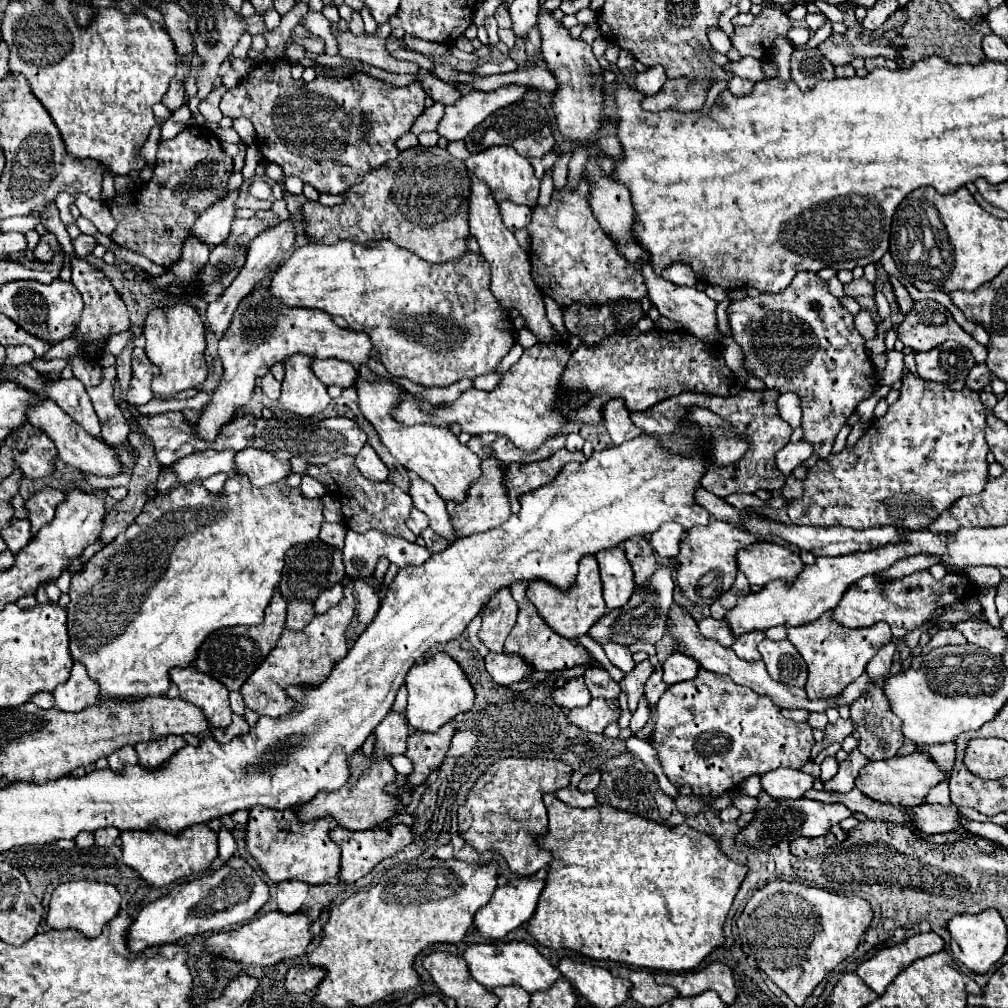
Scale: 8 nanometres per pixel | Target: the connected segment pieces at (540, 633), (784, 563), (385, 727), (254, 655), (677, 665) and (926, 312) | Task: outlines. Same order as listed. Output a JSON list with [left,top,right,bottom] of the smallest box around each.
[[504,604,592,672],[738,542,804,586],[376,710,410,756],[194,590,286,690],[662,652,700,684],[898,300,988,364]]

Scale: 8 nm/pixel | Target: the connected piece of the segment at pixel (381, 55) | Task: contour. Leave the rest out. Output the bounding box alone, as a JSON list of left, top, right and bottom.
[332,24,420,74]

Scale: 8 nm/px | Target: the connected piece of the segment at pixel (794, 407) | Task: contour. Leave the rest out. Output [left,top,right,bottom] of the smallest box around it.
[778,392,802,428]

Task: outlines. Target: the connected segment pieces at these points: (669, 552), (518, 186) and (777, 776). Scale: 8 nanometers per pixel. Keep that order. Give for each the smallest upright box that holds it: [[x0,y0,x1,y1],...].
[[650,522,684,558],[466,146,540,208],[762,768,814,800]]

